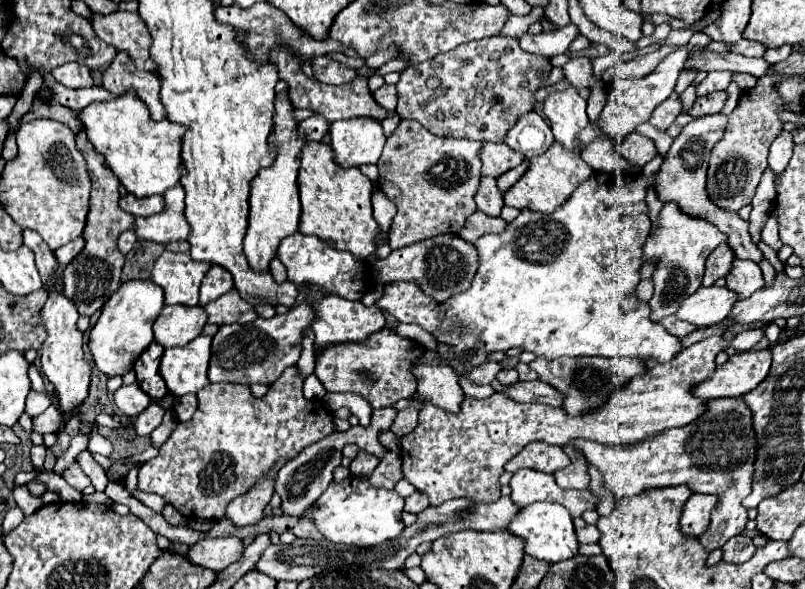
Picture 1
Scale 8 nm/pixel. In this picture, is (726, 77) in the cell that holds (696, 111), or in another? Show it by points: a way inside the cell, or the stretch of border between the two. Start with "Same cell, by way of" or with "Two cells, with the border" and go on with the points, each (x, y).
Two cells, with the border (697, 97), (702, 97), (711, 93), (715, 93), (715, 91), (726, 91)

